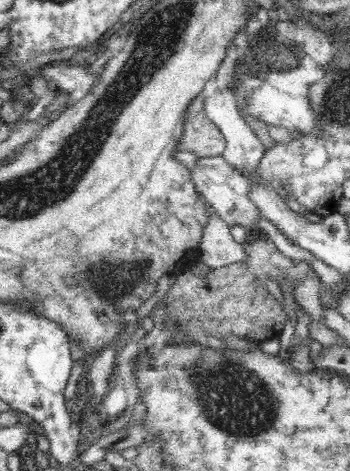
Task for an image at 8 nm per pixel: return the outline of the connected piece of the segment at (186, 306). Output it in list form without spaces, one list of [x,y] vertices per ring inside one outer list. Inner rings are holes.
[[[245,261],[212,269],[205,278],[198,278],[188,265],[182,266],[179,273],[176,282],[155,304],[155,308],[163,308],[166,313],[163,329],[172,330],[172,336],[166,338],[167,344],[206,346],[208,334],[219,339],[234,334],[250,342],[282,334],[289,318],[285,307],[252,275]]]

